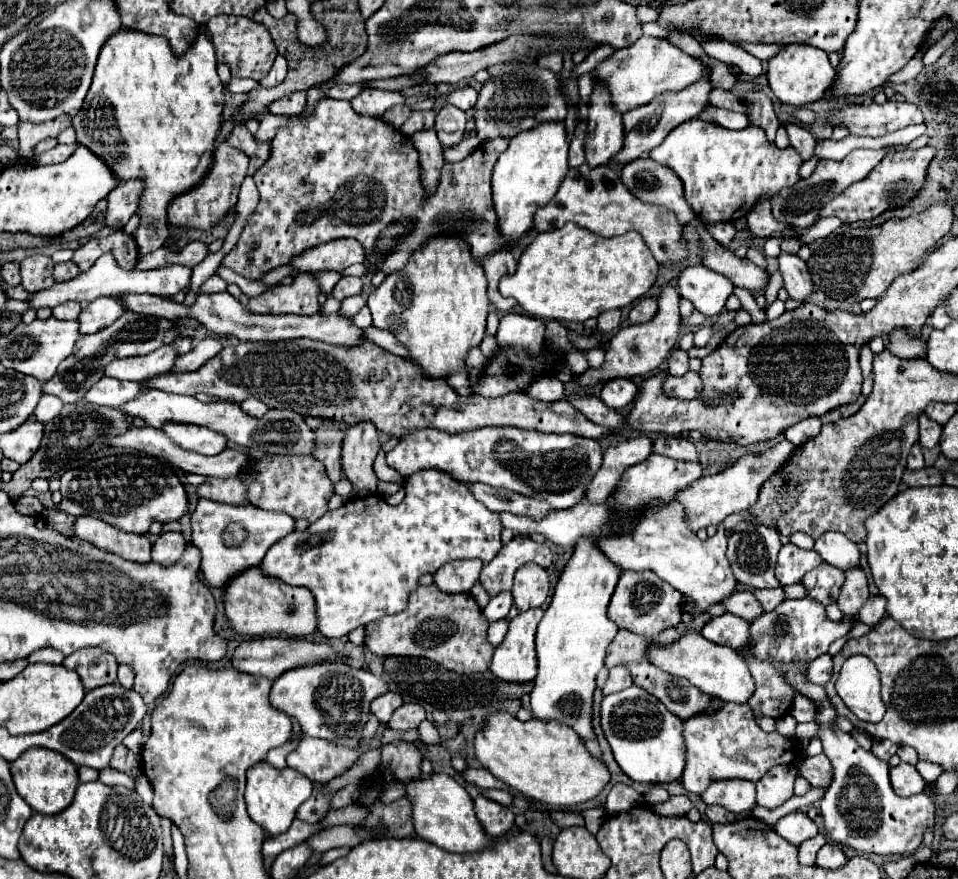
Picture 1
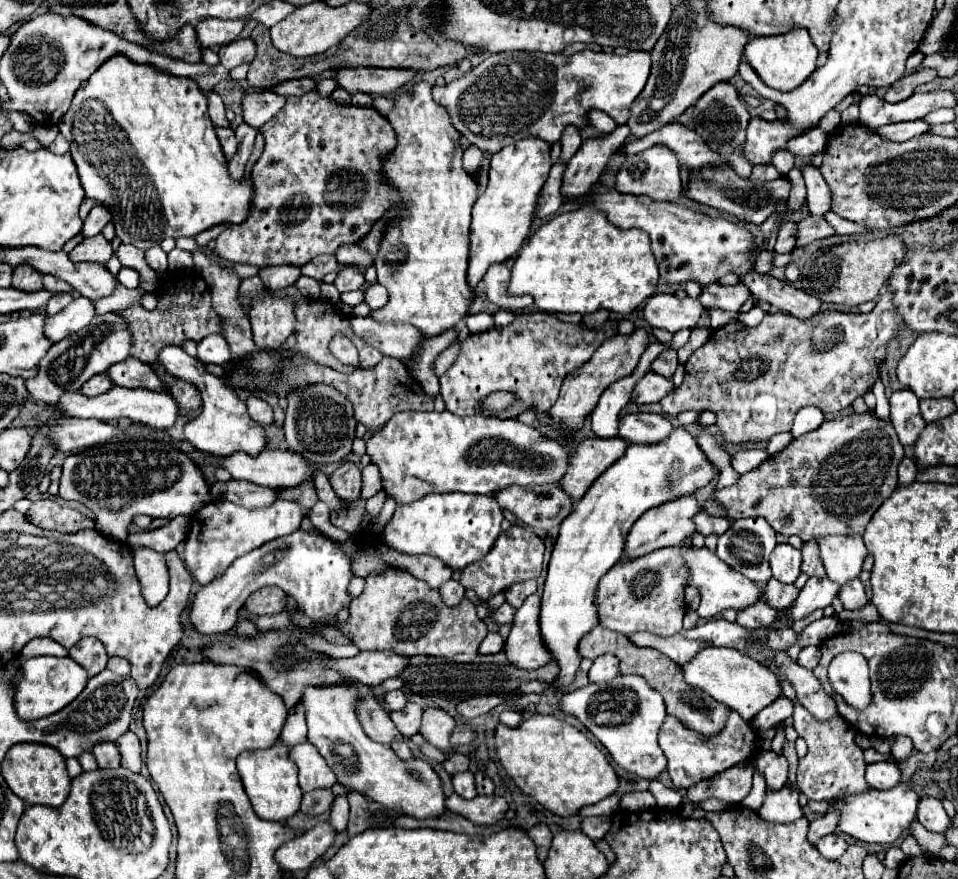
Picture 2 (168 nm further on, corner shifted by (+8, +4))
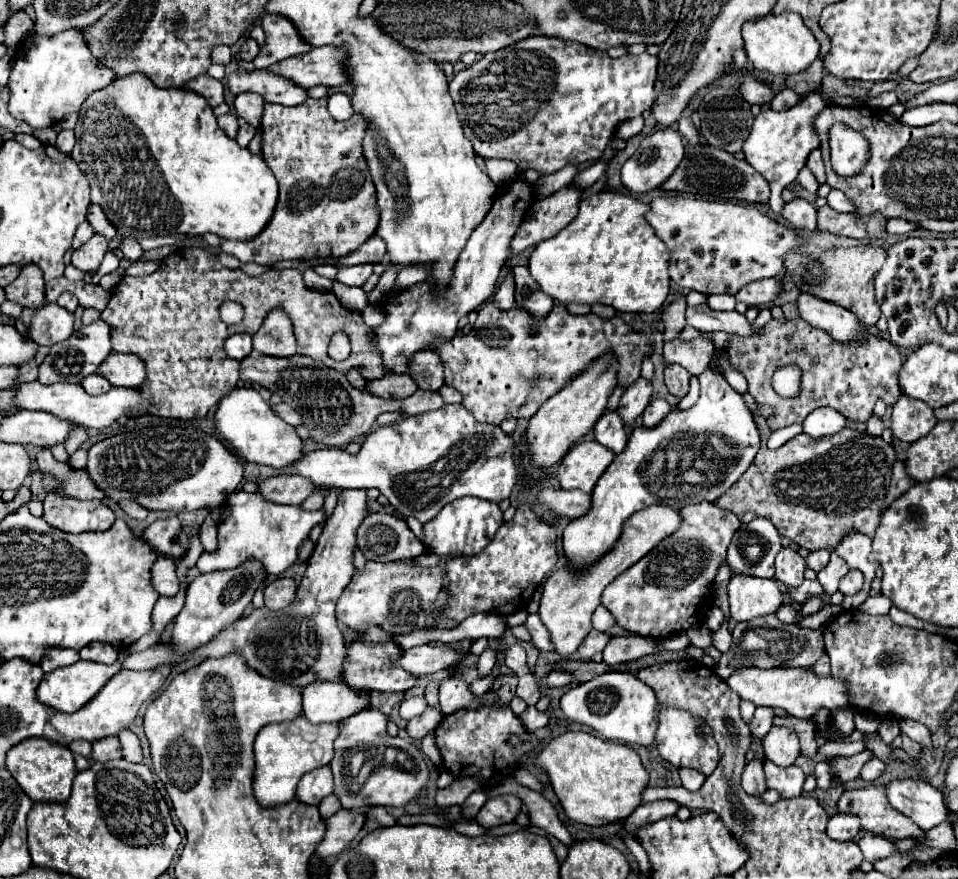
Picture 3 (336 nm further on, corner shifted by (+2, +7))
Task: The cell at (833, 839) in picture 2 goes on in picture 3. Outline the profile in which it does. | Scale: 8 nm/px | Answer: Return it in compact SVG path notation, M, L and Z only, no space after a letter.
M836 814L828 820L826 834L832 836L832 840L836 842L848 842L858 834L858 830L860 830L858 818L854 818L852 814Z

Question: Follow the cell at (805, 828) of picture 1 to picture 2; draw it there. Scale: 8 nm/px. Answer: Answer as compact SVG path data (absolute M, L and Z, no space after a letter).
M784 785L780 791L768 791L764 795L762 807L758 809L762 819L776 823L792 823L802 817L802 809L798 805L798 791L794 785Z

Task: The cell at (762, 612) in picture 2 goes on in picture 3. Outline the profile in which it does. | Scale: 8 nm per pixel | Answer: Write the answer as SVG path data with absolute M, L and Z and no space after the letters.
M782 604L782 606L774 612L774 616L776 616L780 622L784 622L784 624L794 624L794 622L798 620L798 612L796 612L796 608L794 608L792 604Z

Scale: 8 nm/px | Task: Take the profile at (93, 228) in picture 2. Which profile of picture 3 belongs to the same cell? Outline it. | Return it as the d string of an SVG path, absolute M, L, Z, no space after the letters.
M80 224L78 230L76 230L76 236L74 236L74 242L72 242L72 248L78 248L82 244L86 244L90 240L90 236L94 236L94 228L90 228L90 224Z

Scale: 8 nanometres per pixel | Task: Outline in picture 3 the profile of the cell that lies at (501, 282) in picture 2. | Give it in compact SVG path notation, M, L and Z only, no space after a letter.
M512 266L512 276L514 276L514 284L516 284L516 306L526 308L528 312L532 312L534 316L542 318L546 316L554 302L550 296L546 296L540 288L538 282L530 276L526 266Z

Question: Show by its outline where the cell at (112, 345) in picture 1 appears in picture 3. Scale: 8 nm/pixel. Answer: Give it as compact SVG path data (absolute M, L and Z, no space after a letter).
M104 320L92 322L88 326L80 326L78 330L72 332L72 336L64 342L58 342L50 346L50 352L46 354L44 362L40 364L38 370L38 380L42 384L56 384L56 382L70 382L70 384L80 384L82 378L90 376L100 368L102 360L112 352L112 342L110 342L110 326Z

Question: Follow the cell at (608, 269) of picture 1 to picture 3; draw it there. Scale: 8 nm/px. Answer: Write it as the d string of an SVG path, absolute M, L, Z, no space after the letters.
M600 192L582 200L576 218L552 238L534 246L528 270L558 304L608 304L618 312L656 312L670 290L666 244L644 220L648 204L620 194Z

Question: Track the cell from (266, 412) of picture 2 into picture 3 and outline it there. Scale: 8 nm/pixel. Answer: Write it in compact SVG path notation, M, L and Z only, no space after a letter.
M282 402L282 404L274 404L272 410L274 410L274 414L280 416L286 424L290 424L290 426L298 426L298 424L300 424L300 414L298 414L292 406L288 406L288 404Z

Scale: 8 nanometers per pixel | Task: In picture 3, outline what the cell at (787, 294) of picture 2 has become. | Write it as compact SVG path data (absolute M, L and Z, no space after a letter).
M800 294L796 298L796 306L802 320L806 320L810 326L826 330L838 342L856 340L864 334L860 320L850 310L834 302L818 300L818 296L812 294Z

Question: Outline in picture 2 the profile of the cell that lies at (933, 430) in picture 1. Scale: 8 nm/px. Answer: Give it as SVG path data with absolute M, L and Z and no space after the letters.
M908 389L894 391L890 397L890 421L902 445L914 445L918 435L926 427L918 403L920 399L916 399L916 395L912 395L912 391Z

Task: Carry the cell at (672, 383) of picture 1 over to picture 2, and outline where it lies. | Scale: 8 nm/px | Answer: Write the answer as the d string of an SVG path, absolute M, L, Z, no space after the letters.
M648 371L634 387L630 401L636 405L644 403L658 403L672 391L672 379L664 379L652 371Z

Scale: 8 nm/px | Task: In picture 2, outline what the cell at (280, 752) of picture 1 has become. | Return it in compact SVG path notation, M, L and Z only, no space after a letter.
M298 703L290 711L288 721L286 721L286 725L284 725L282 735L280 735L278 741L284 743L284 745L288 745L288 747L294 747L294 745L306 741L306 731L308 731L308 727L306 727L306 709L304 709L302 703Z

